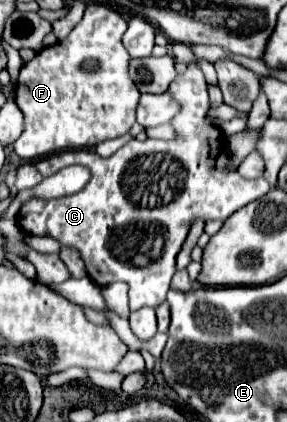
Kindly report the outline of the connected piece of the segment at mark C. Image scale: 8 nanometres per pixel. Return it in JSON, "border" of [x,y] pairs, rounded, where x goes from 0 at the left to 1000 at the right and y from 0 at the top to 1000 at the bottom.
{"border":[[[666,147],[652,166],[596,194],[589,223],[631,256],[596,284],[596,299],[610,303],[603,332],[505,332],[491,341],[436,341],[380,374],[338,370],[321,353],[226,355],[199,370],[164,370],[122,389],[150,417],[178,417],[247,389],[282,389],[317,403],[310,436],[247,464],[178,474],[101,469],[101,479],[87,479],[66,498],[66,536],[94,555],[178,559],[213,583],[268,588],[303,630],[303,649],[331,673],[373,678],[408,664],[443,668],[456,739],[498,725],[547,730],[575,711],[596,659],[610,649],[610,607],[624,602],[679,521],[791,521],[819,498],[937,455],[937,436],[923,427],[916,436],[882,436],[840,422],[819,403],[791,403],[805,370],[777,313],[721,289],[735,242],[714,180],[686,147]]]}

